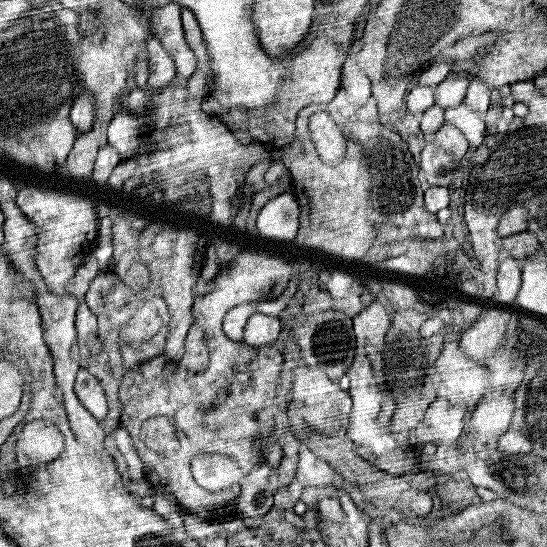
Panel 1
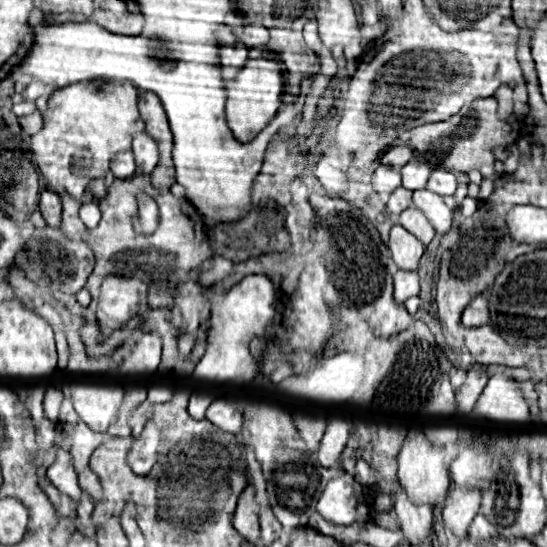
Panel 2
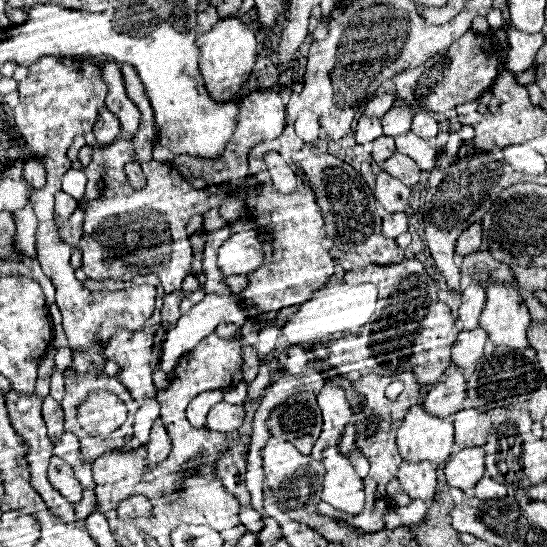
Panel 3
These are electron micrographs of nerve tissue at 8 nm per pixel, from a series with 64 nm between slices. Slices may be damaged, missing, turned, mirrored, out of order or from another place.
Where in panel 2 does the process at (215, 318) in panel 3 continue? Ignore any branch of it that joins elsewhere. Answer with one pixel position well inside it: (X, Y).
(251, 308)

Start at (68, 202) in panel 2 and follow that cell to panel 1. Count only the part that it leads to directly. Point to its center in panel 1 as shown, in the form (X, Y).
(106, 161)

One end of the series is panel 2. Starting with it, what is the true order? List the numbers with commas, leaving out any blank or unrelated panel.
2, 3, 1

